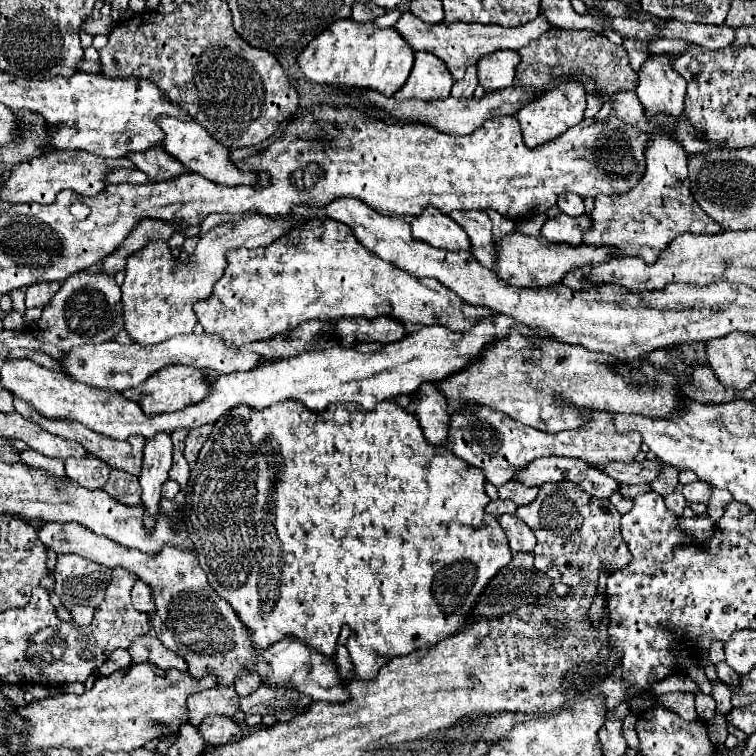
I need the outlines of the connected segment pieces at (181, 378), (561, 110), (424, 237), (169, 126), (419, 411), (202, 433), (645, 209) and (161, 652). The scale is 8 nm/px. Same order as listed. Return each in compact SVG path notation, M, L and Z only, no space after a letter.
M166 365L148 377L142 383L142 391L138 389L138 403L144 413L158 415L166 411L178 411L188 405L202 401L210 391L210 383L206 375L188 365Z
M566 83L560 85L544 95L540 95L538 99L526 103L526 107L522 107L522 111L516 115L520 127L522 127L522 137L524 143L530 149L536 149L556 137L560 137L566 129L578 125L584 119L584 111L586 111L586 91L582 89L580 83Z
M430 205L418 217L414 217L410 225L412 237L418 241L426 241L432 247L448 251L470 251L466 231L462 231L454 219L442 215L438 209Z
M162 117L162 121L158 121L158 125L162 125L162 133L164 133L164 149L174 155L178 161L182 161L186 165L188 171L194 171L214 183L220 185L254 185L258 181L258 177L254 173L244 173L240 169L236 169L236 165L228 159L228 149L222 147L218 141L214 141L206 129L194 121L178 121L174 117Z
M424 383L418 389L418 401L412 403L416 419L424 431L426 441L432 445L446 445L450 431L450 407L434 383Z
M202 425L202 427L192 429L192 431L188 433L188 437L186 437L186 441L184 441L184 445L186 445L184 457L186 457L188 463L194 463L194 461L196 461L196 457L198 457L198 453L200 453L202 445L204 445L204 441L210 437L210 433L212 433L212 425Z
M660 133L652 135L646 149L648 171L644 179L624 195L598 195L594 199L594 209L588 213L592 219L592 227L584 235L584 243L618 249L614 257L636 255L648 263L654 263L660 251L664 251L670 245L670 241L680 233L721 233L722 227L714 220L708 219L708 215L702 215L704 211L698 207L690 193L686 159L686 151L674 137Z
M142 637L142 639L134 641L128 651L130 651L134 663L152 663L152 665L156 665L162 673L168 671L168 669L178 669L178 671L184 671L184 673L188 671L186 661L184 661L180 655L168 651L168 649L166 649L158 639L154 639L154 637Z

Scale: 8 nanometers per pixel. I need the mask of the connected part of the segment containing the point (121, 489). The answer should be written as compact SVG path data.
M112 469L108 483L104 485L104 491L114 497L116 501L122 501L124 505L140 505L142 504L142 490L138 477L126 473L126 471L116 471Z

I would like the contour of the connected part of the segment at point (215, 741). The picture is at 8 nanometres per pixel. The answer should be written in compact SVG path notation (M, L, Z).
M210 715L202 721L202 725L198 727L198 733L202 733L202 737L206 737L208 745L226 745L226 743L234 743L242 737L242 729L238 723L234 723L230 717L222 717L222 715Z

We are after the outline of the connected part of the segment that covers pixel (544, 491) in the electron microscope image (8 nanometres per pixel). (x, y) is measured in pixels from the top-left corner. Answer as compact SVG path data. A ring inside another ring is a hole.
M560 481L542 485L530 505L518 507L516 517L522 519L538 539L534 547L534 567L544 571L552 581L574 587L582 579L598 581L602 569L614 573L630 563L630 549L620 535L622 515L608 499L588 495L578 483Z

